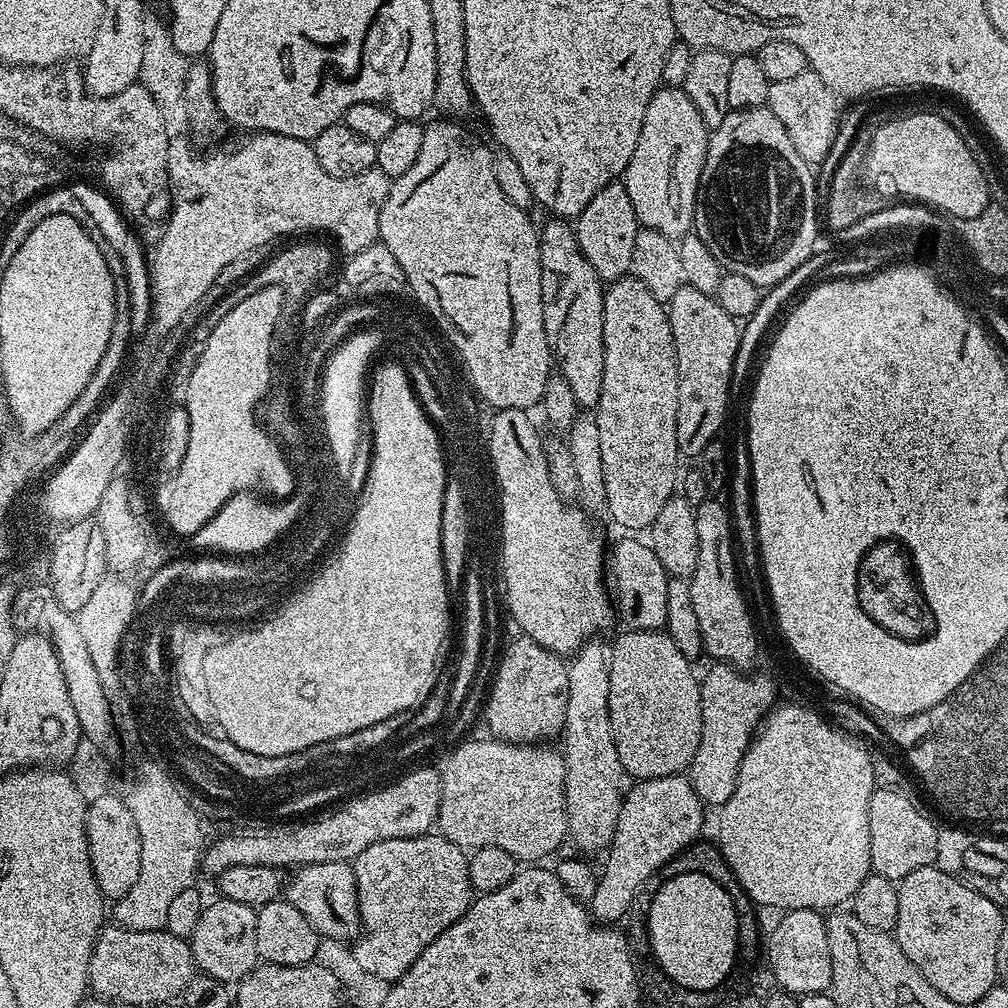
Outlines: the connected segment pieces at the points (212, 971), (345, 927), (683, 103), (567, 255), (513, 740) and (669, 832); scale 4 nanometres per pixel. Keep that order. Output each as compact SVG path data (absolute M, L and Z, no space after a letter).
M216 898L213 904L212 901L205 903L190 938L195 967L225 982L239 982L250 975L258 964L256 914L257 909L233 900Z
M329 859L323 864L305 864L295 869L296 877L287 881L283 889L283 899L294 906L310 922L316 935L329 936L332 940L351 941L360 927L360 907L356 901L356 873L338 861Z
M683 87L657 88L650 98L650 106L646 106L646 118L642 122L642 134L638 134L638 146L634 146L634 154L622 177L626 194L630 194L630 206L634 206L634 214L645 229L653 228L673 238L689 235L693 231L696 194L707 158L709 135L710 129L702 122L702 114L698 114L698 109L694 102L690 102Z
M552 218L538 236L542 318L554 368L569 383L577 405L595 409L604 369L604 294L600 275L580 253L576 229L567 219Z
M529 636L517 637L509 642L508 649L503 649L495 665L482 716L488 719L488 728L492 731L489 733L495 739L507 740L509 744L548 742L553 739L551 736L559 737L564 730L568 664L561 653L546 650Z
M682 774L663 776L658 779L637 781L629 792L623 795L620 803L618 822L615 824L615 834L610 843L606 857L608 860L602 866L606 882L600 882L600 890L592 890L588 901L589 915L593 921L600 924L617 923L628 910L636 890L656 870L663 869L667 861L675 857L681 850L692 844L703 831L705 809L700 796L693 789L691 781Z

